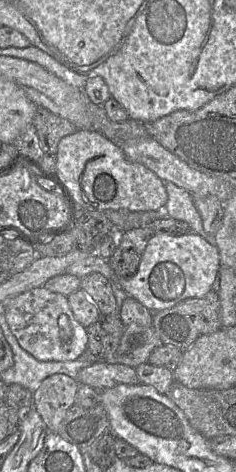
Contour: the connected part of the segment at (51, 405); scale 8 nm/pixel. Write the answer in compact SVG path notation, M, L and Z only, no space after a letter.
M53 374L45 378L33 392L33 407L49 432L58 433L66 412L75 403L78 388L76 379L65 374Z

